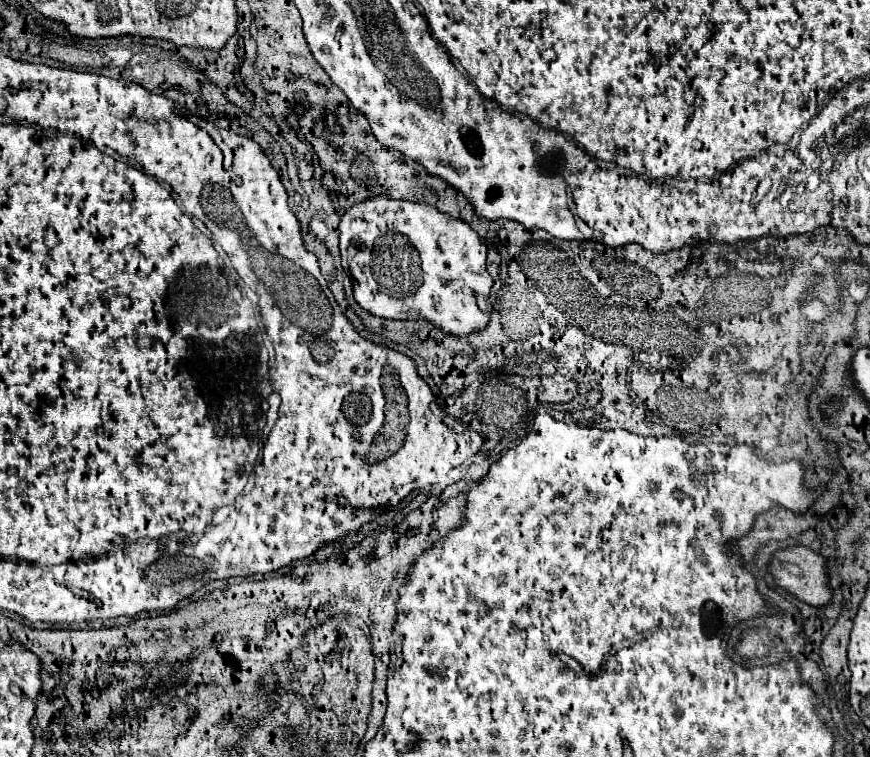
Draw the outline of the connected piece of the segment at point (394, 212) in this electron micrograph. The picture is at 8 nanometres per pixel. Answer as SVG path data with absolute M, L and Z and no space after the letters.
M381 194L353 204L341 216L339 232L341 260L343 266L351 270L355 280L353 296L367 312L393 320L427 320L455 336L465 336L487 326L491 312L489 306L487 310L481 306L481 302L489 298L489 290L493 286L493 280L485 268L487 242L479 238L479 234L471 230L469 224L457 218L453 220L449 214L441 214L429 204L393 200Z

